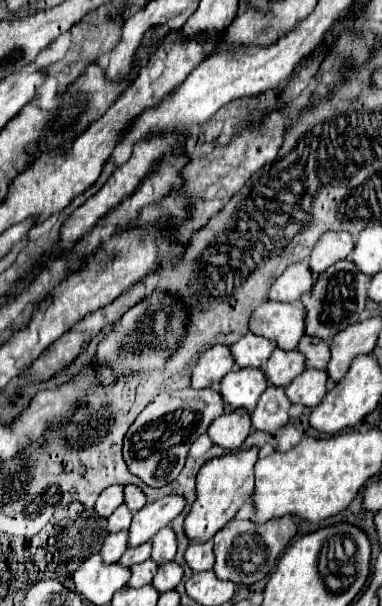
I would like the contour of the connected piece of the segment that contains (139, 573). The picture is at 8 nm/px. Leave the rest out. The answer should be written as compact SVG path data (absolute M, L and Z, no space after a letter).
M147 559L147 561L139 563L139 565L133 565L133 567L131 567L129 587L143 587L143 585L151 583L153 577L155 577L155 571L157 571L157 565L155 565L155 561L151 561L151 559Z

